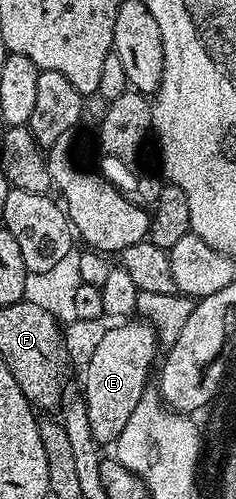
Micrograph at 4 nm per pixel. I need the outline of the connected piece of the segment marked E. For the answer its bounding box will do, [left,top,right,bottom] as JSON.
[83,317,159,445]

